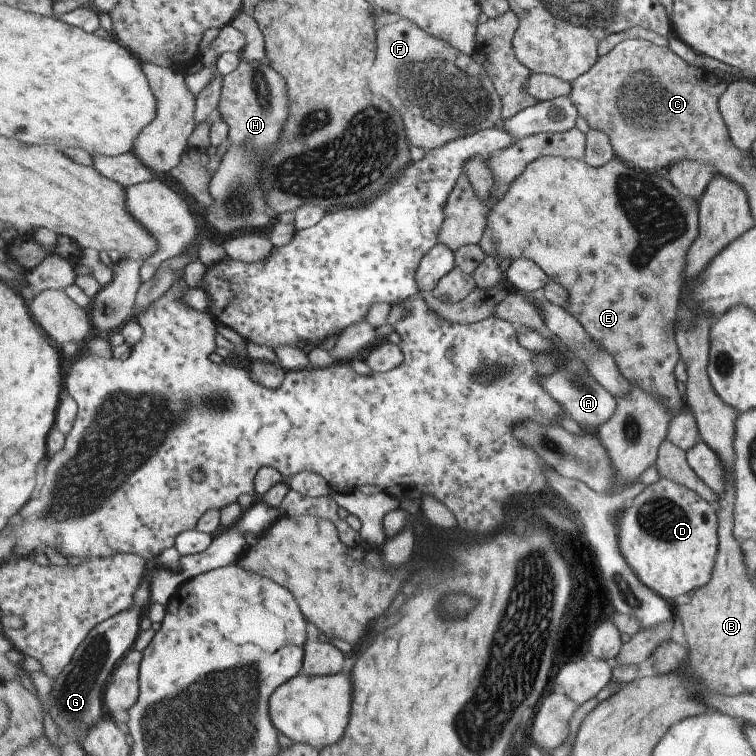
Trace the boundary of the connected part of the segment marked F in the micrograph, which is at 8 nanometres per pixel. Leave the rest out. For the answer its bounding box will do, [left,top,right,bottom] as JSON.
[371,19,504,152]

